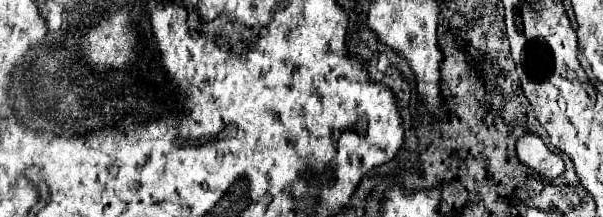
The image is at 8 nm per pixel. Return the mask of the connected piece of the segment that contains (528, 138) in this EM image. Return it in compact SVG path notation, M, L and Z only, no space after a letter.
M525 134L517 140L517 154L523 164L535 168L539 174L547 178L561 176L565 172L565 162L559 154L551 152L545 142L535 134Z

